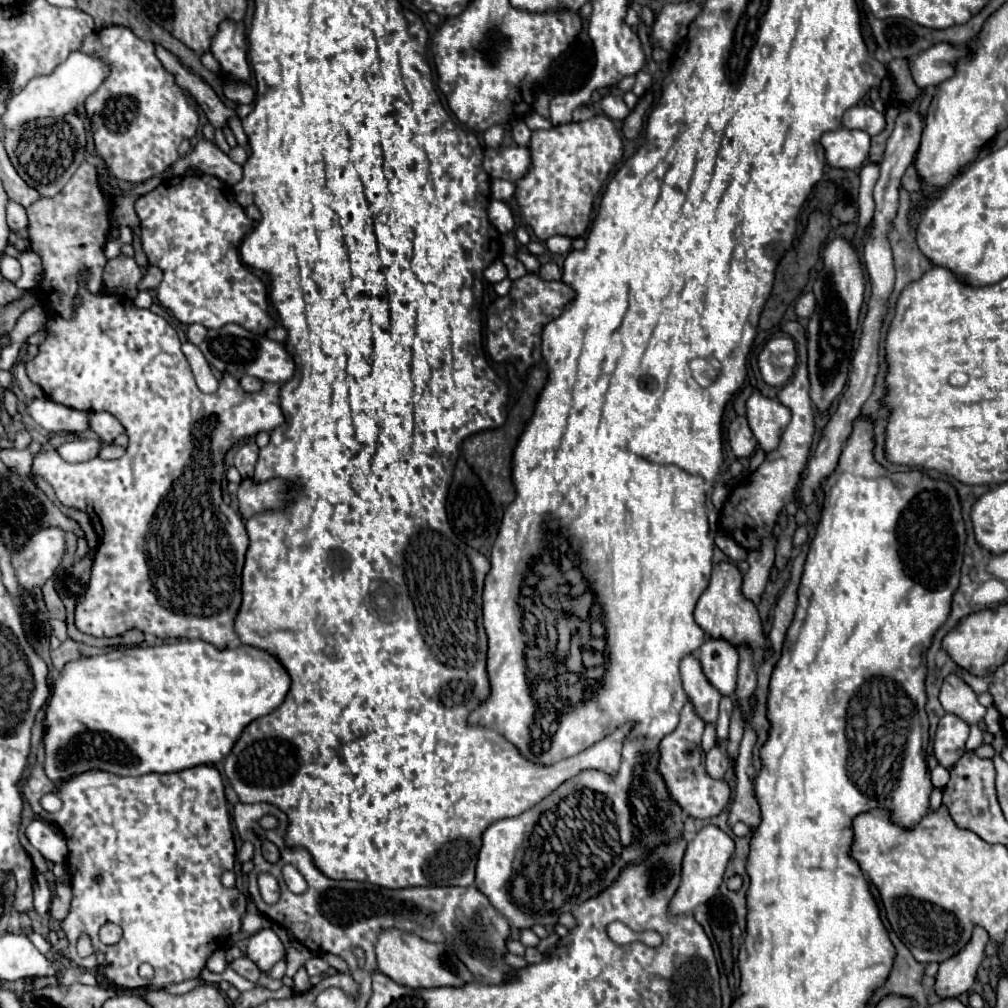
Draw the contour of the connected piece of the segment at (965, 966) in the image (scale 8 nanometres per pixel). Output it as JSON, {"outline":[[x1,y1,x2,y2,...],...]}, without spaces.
{"outline":[[977,926,973,930,971,942,957,956,939,964,935,976,935,994,939,998,957,998,959,994,971,988,977,968,983,960,985,944,987,944,987,932,981,926]]}

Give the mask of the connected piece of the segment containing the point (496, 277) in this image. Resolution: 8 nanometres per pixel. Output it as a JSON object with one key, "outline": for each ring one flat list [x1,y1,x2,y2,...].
{"outline":[[501,260,493,262,493,266,489,266,489,268,485,270,485,278,487,278,491,284,501,282,505,276,507,276,507,268,503,266,503,262,501,262]]}

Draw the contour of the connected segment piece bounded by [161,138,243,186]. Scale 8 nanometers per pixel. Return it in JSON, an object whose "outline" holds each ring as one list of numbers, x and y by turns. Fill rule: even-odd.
{"outline":[[203,138,195,144,195,148,185,158,179,158,161,178,169,178,173,174,181,176,189,166,195,166,203,174,217,176,219,180,223,180,229,186,237,184,241,180,241,174,243,174,239,164,231,162,227,154,223,154,213,142]]}

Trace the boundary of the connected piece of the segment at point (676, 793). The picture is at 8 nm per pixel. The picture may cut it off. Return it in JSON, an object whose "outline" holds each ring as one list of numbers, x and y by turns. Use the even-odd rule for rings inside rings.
{"outline":[[687,702,681,710,681,720,679,726,667,734,661,740,661,762,659,762,659,770,669,786,669,792,673,794,673,800,689,814,695,818,711,818,717,816,729,802,731,798,731,788,725,780,713,780,709,778,709,774,695,774,699,770,699,766,703,764,703,752,699,748,699,740,703,734,705,724,701,722,701,718,695,714,693,704]]}

